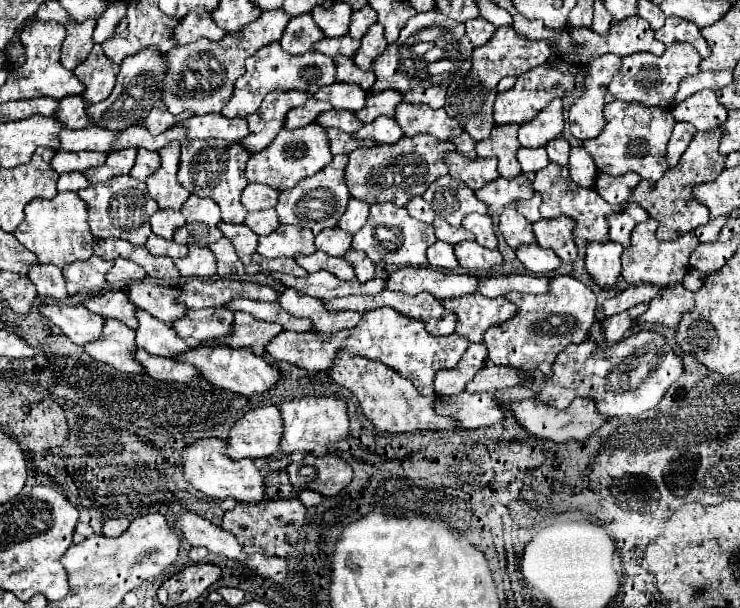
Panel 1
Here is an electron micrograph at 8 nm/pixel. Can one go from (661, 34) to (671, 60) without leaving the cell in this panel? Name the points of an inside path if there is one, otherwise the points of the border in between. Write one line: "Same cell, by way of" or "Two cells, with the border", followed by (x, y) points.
Two cells, with the border (666, 46), (679, 43), (690, 44), (691, 48), (696, 49), (696, 51), (698, 51), (698, 53), (703, 58)

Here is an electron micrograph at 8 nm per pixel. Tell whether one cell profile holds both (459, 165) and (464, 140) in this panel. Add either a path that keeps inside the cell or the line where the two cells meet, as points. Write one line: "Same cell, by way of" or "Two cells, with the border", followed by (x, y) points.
Two cells, with the border (456, 152), (461, 153), (462, 155), (464, 155), (464, 157), (469, 157), (470, 159), (475, 159), (479, 156)

